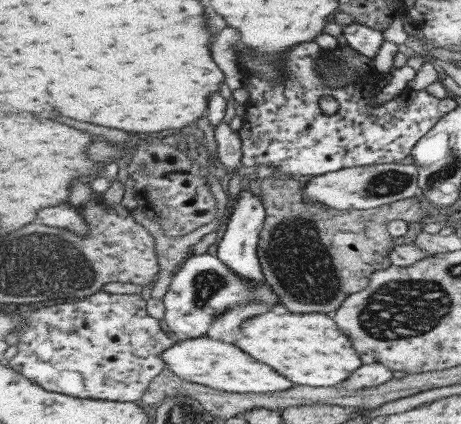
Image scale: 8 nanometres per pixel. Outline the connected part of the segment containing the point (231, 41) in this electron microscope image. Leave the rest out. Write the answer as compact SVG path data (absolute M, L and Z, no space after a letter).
M227 26L223 31L219 31L219 35L216 35L211 43L211 57L217 63L217 67L225 73L223 82L232 92L242 86L242 75L234 51L234 45L239 41L239 37L237 29Z

